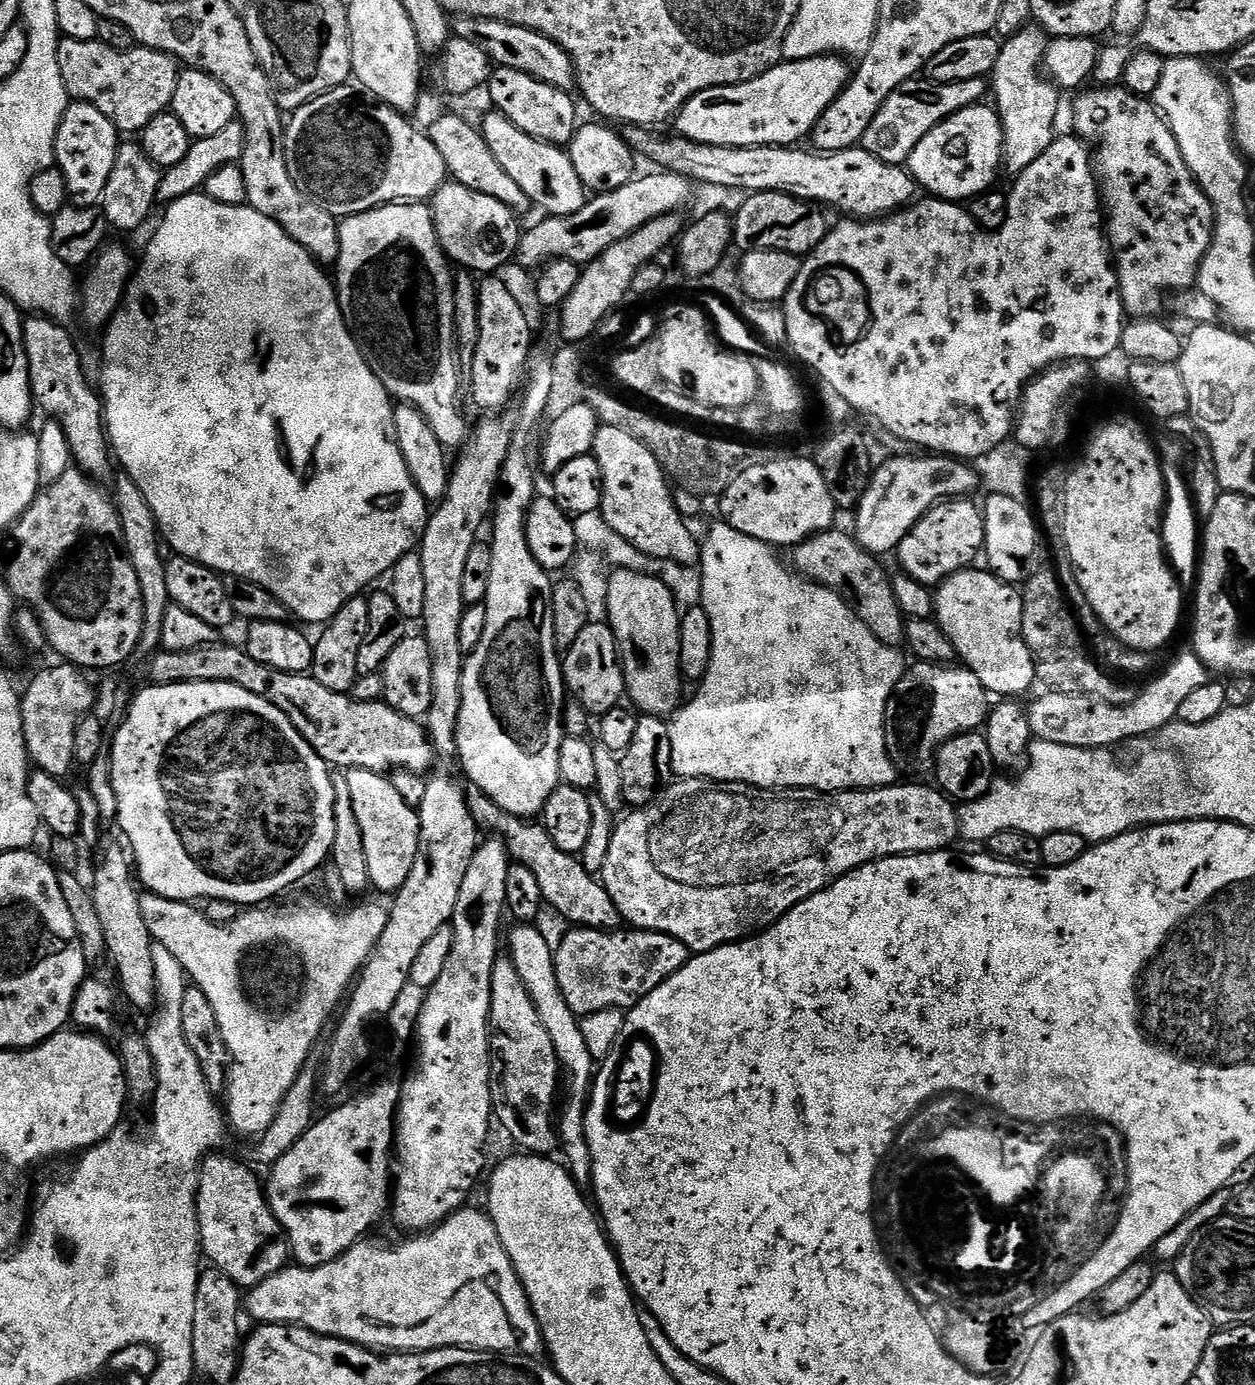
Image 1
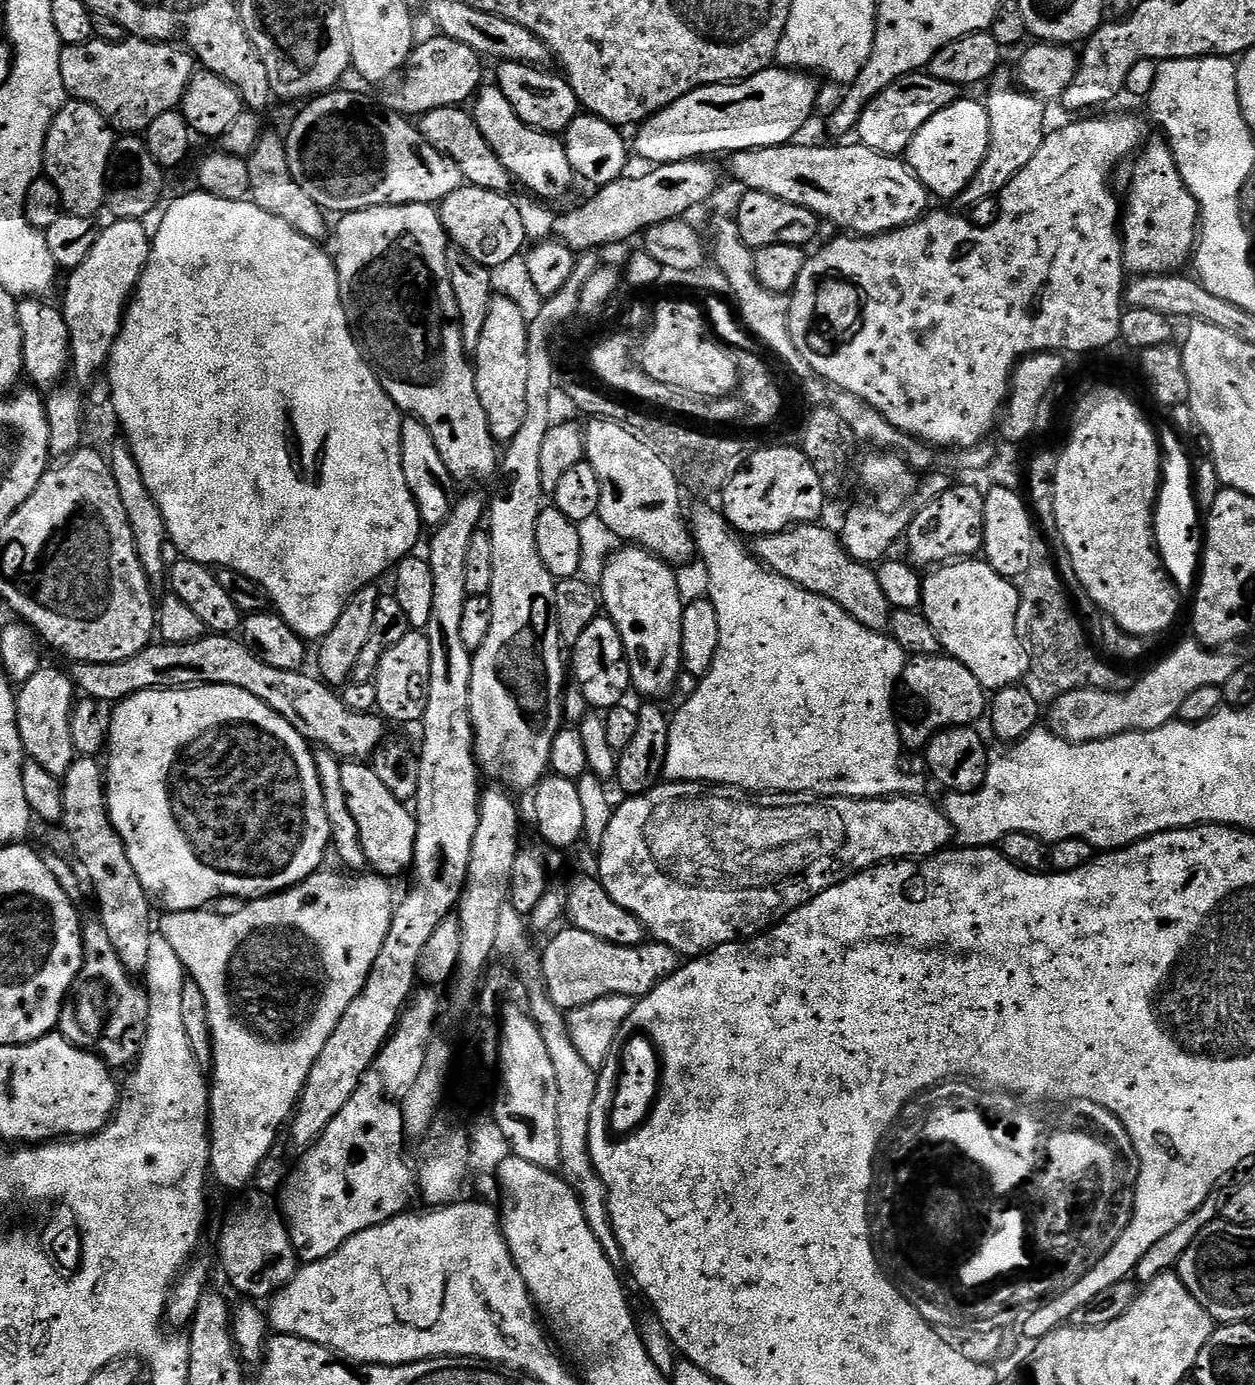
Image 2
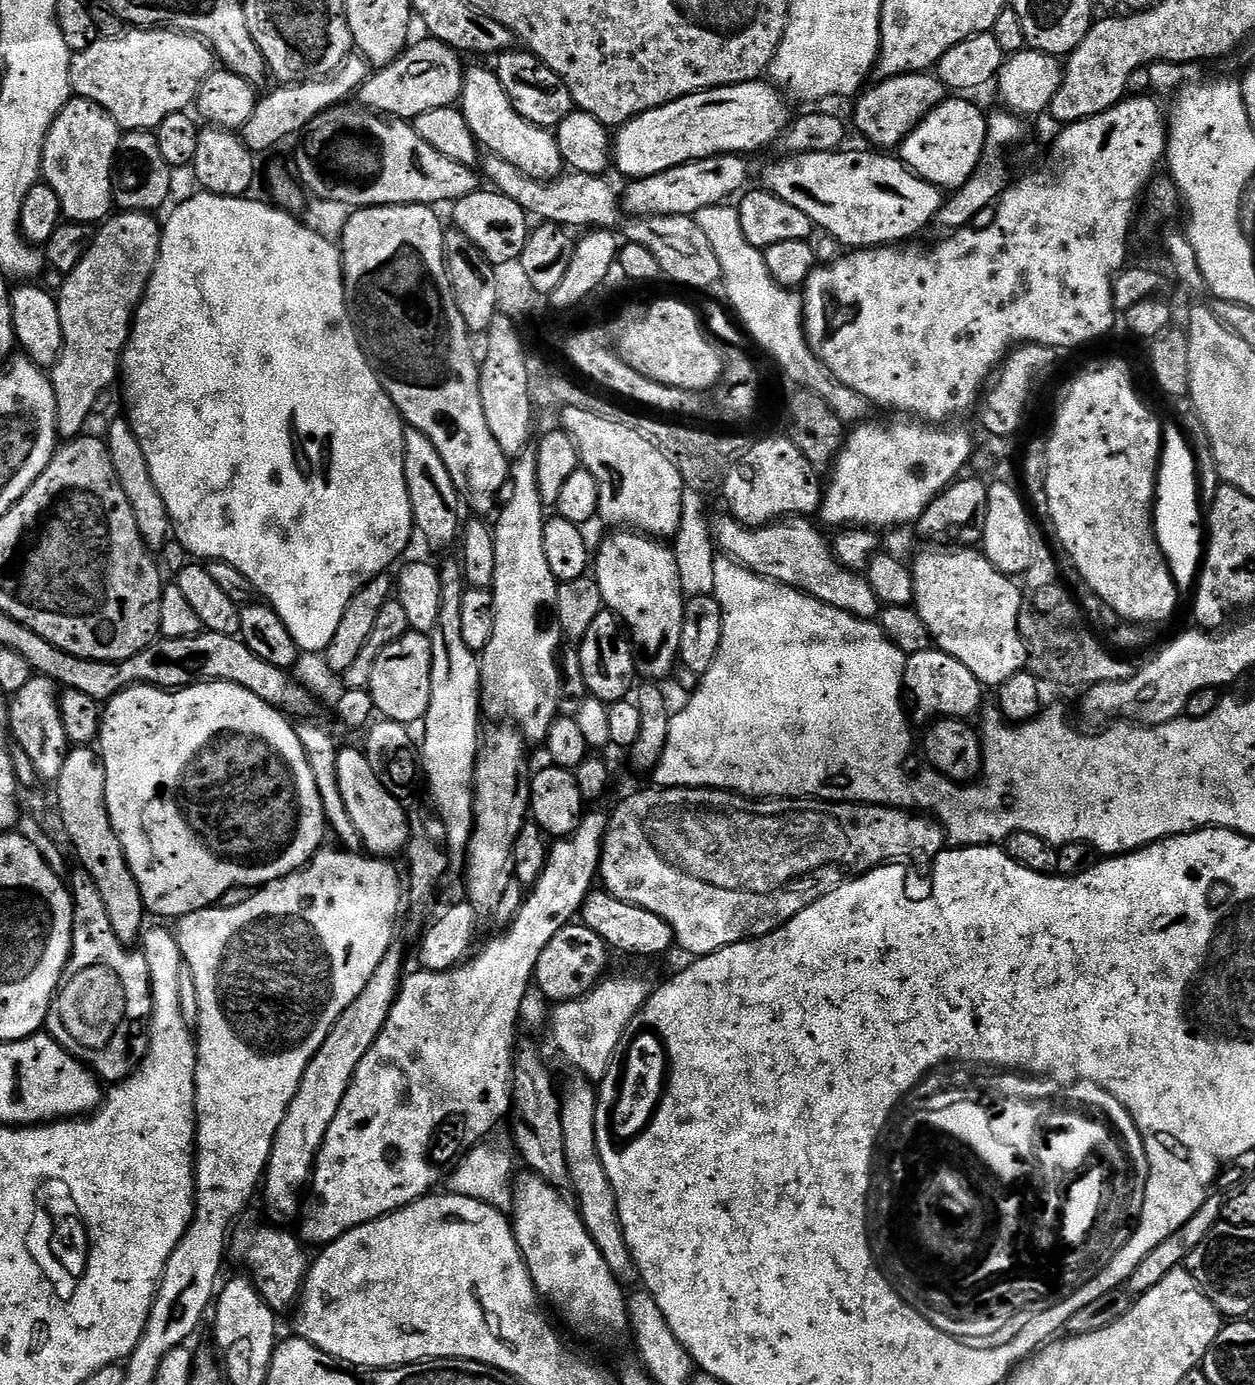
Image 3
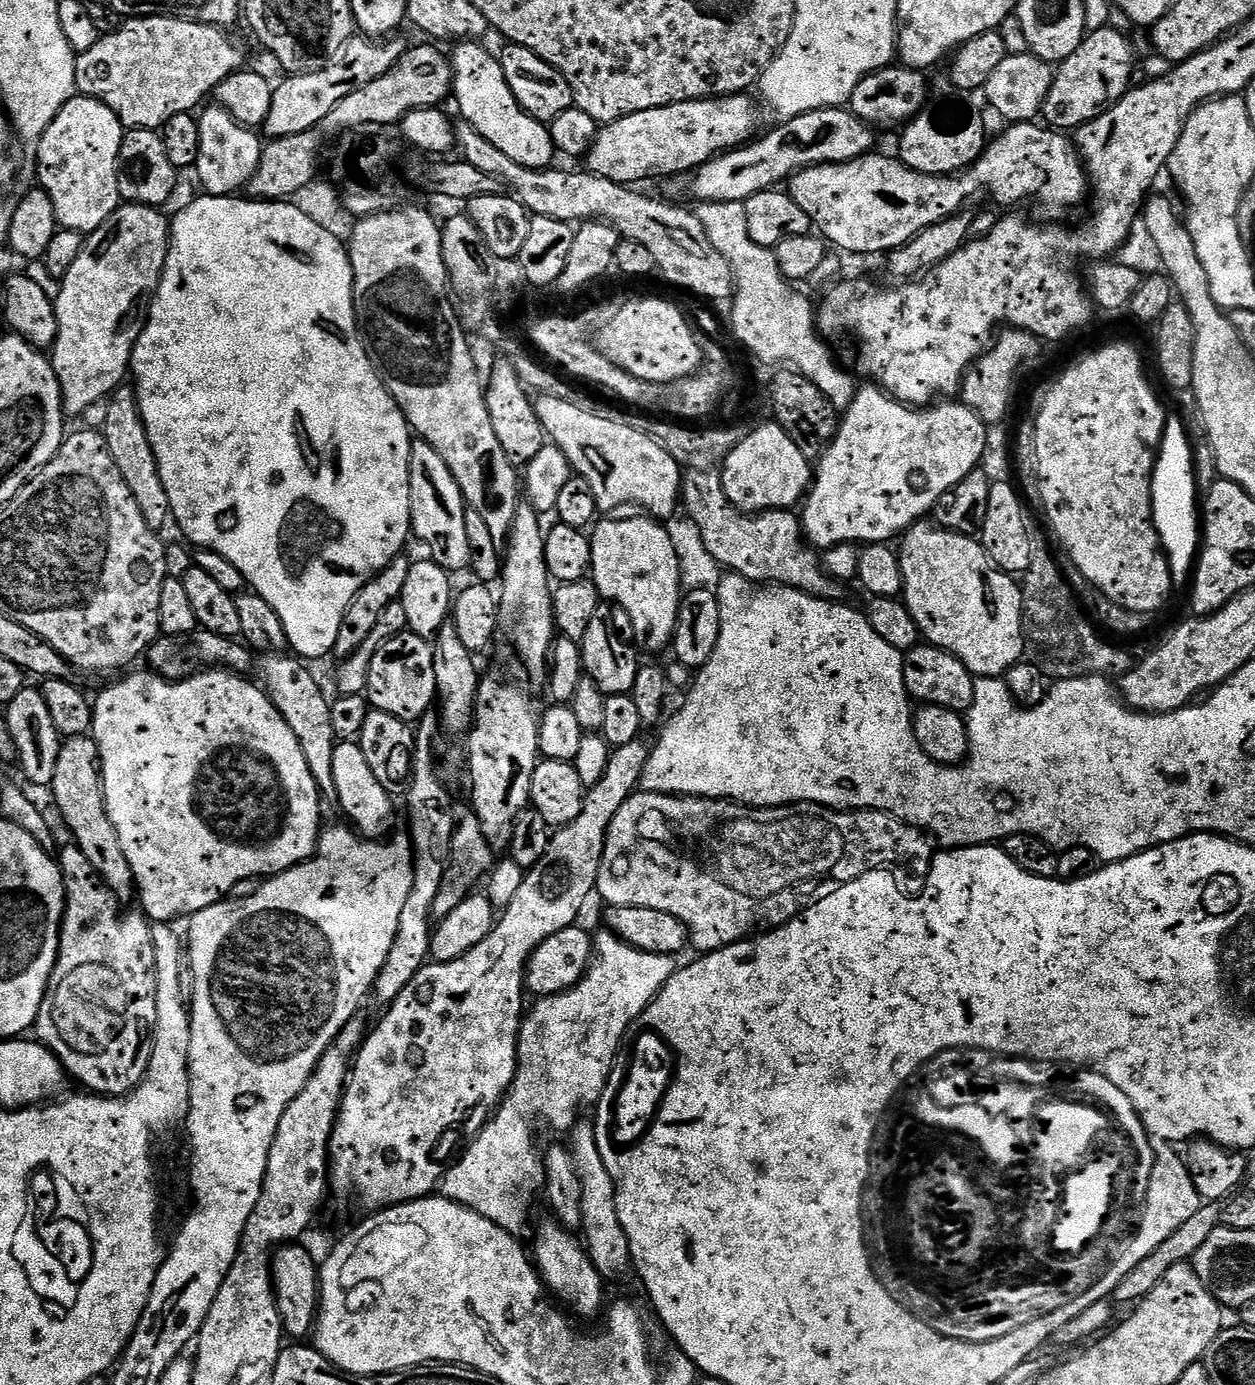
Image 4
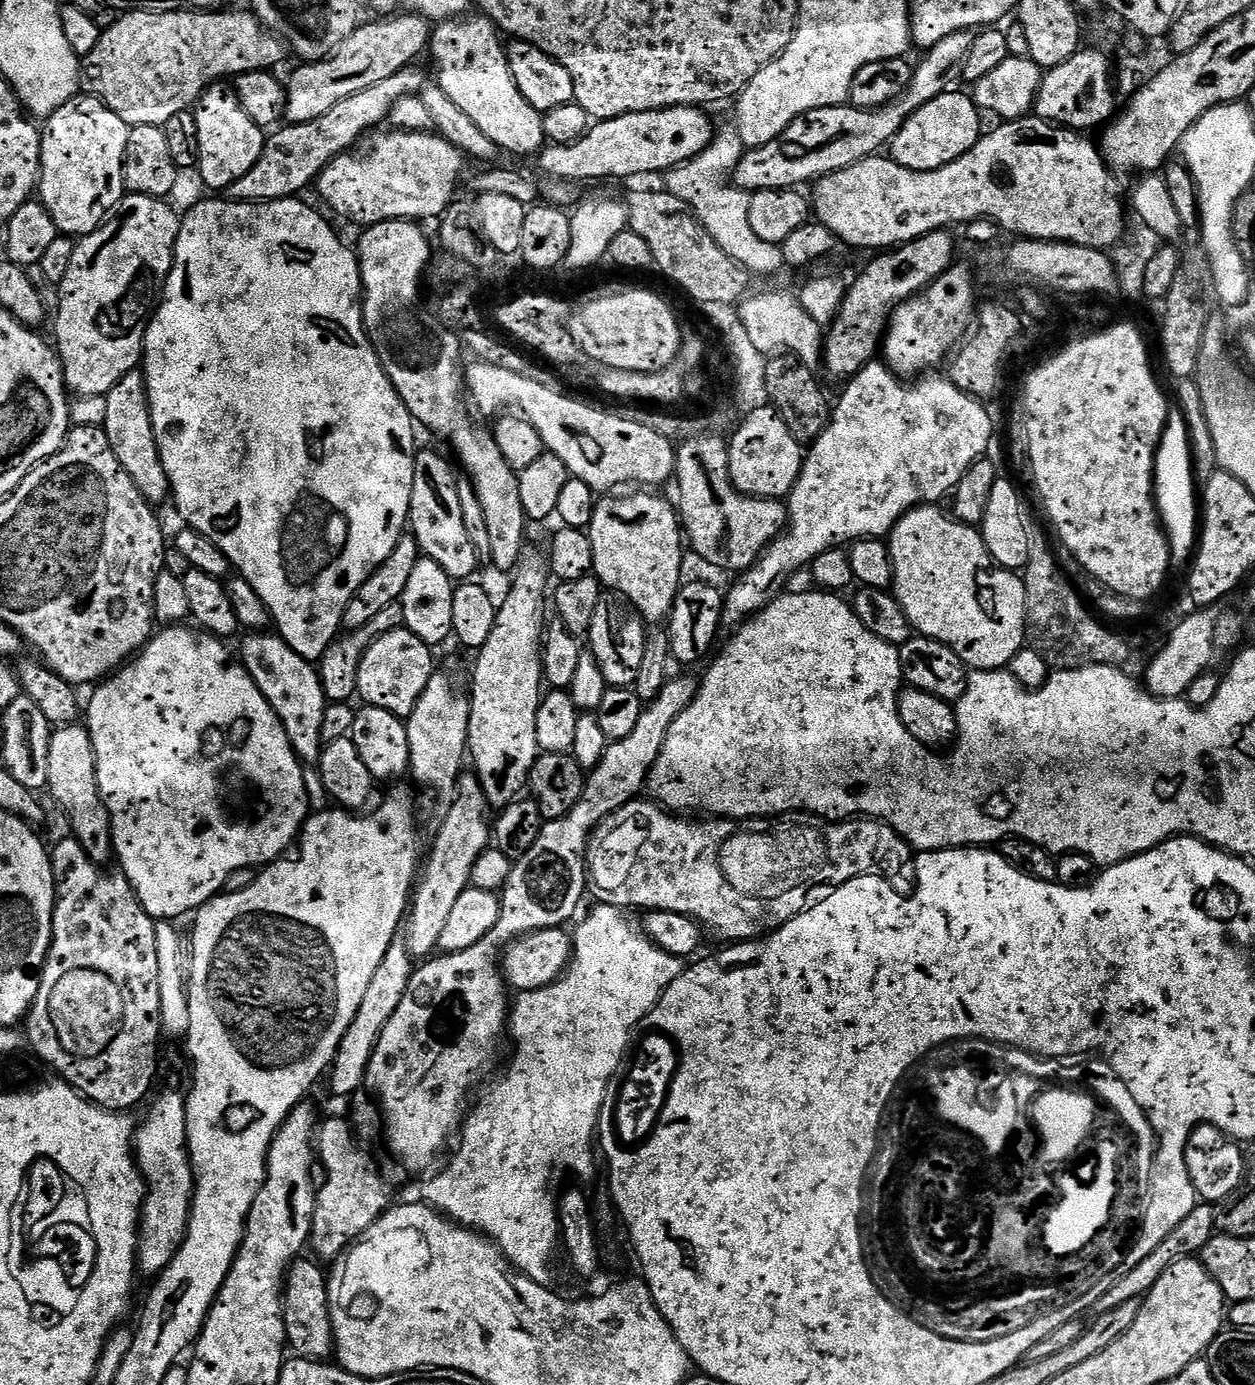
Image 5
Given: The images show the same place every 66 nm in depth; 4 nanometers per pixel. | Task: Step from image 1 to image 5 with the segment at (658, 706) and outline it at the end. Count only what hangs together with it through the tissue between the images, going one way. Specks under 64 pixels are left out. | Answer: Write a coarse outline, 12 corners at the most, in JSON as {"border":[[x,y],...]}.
{"border":[[652,490],[601,499],[592,572],[656,626],[686,553]]}

